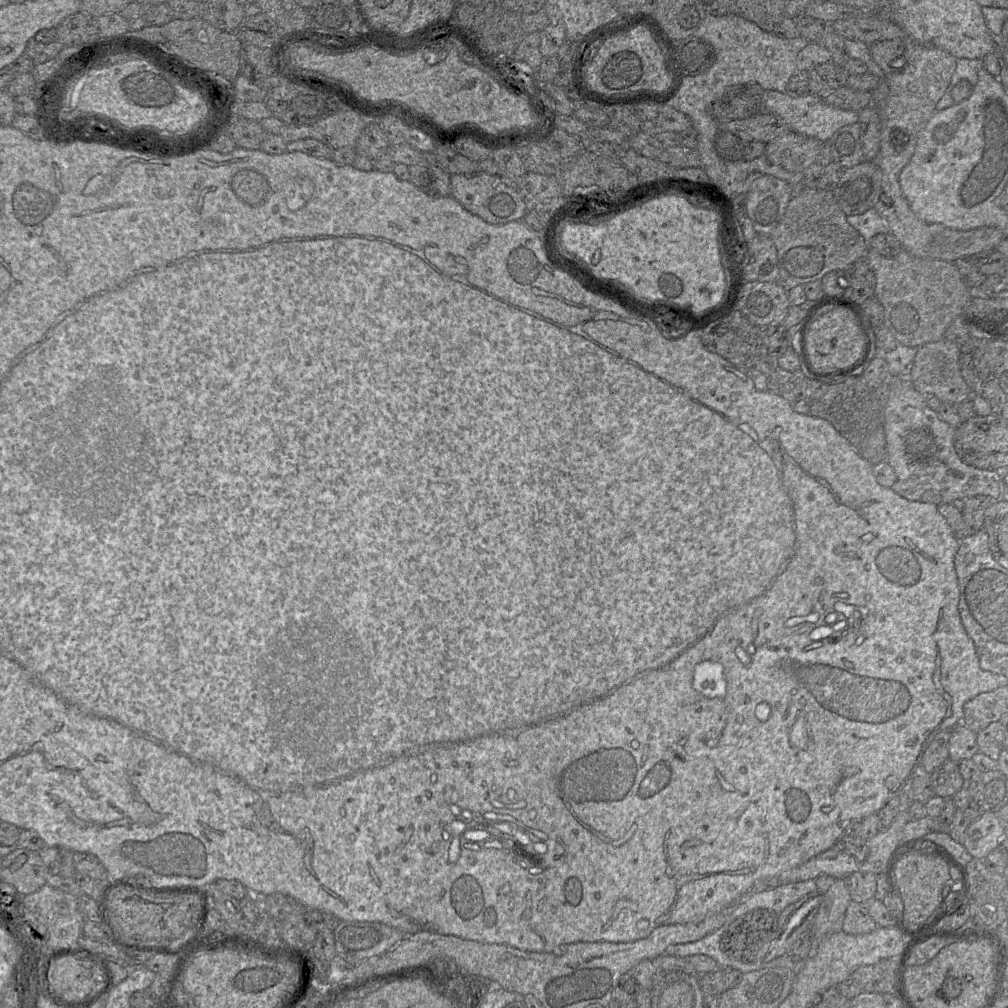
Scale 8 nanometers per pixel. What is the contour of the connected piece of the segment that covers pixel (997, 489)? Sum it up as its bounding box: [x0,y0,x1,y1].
[883,377,1001,504]

